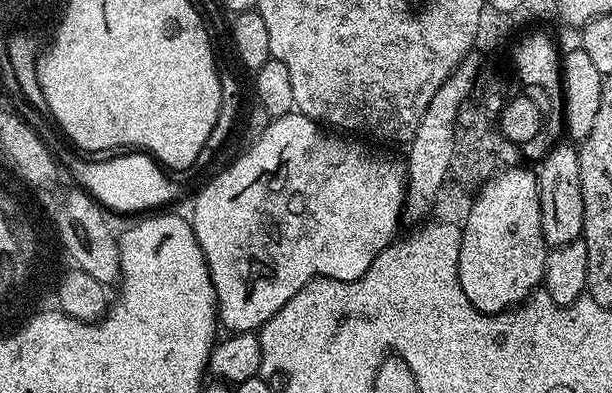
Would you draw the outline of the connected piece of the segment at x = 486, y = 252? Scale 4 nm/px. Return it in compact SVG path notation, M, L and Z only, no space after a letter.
M523 167L505 169L486 181L485 184L477 190L479 193L476 195L473 194L470 202L470 214L467 217L466 223L461 226L462 242L460 243L460 263L458 264L460 287L464 287L464 295L468 295L468 303L472 303L472 307L476 307L482 313L505 313L506 310L513 309L514 306L522 304L522 302L542 284L548 246L544 239L544 231L540 227L540 191L538 190L538 174L533 168L522 168Z

